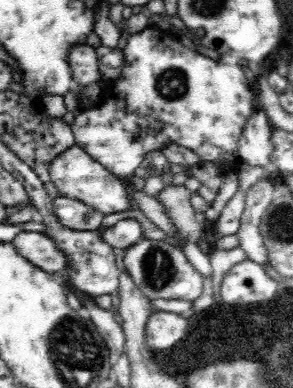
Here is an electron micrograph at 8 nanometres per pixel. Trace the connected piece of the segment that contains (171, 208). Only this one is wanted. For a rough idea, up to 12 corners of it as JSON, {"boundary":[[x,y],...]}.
{"boundary":[[184,185],[155,196],[179,238],[195,243],[207,225],[196,221]]}

